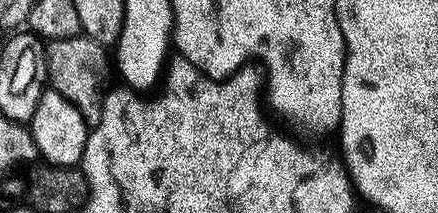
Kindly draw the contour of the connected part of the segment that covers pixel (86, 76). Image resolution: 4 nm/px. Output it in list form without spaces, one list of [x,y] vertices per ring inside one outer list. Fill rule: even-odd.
[[[85,34],[76,38],[52,40],[46,44],[49,87],[64,94],[64,98],[68,98],[68,102],[72,102],[76,110],[80,110],[90,126],[98,124],[104,114],[102,103],[106,100],[108,91],[106,83],[110,80],[110,66],[112,70],[112,56],[106,52],[109,52],[107,45],[96,42]]]

